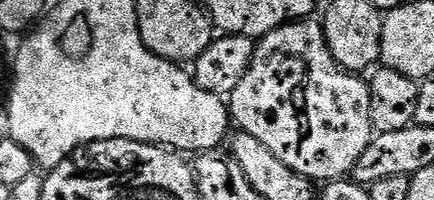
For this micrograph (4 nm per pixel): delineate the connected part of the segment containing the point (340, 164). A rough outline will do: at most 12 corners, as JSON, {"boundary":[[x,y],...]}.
{"boundary":[[316,20],[256,42],[230,118],[286,168],[347,179],[370,88]]}

